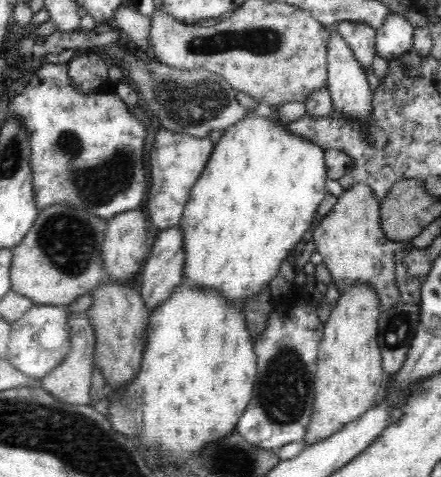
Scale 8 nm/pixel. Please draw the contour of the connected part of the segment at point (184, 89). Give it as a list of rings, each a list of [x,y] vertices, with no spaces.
[[[117,46],[98,49],[107,62],[120,59],[128,80],[139,95],[140,104],[152,111],[164,129],[185,133],[192,137],[206,137],[212,131],[224,131],[242,120],[245,111],[236,98],[236,91],[222,76],[206,70],[174,70],[158,61],[145,63],[135,59],[128,49]]]

